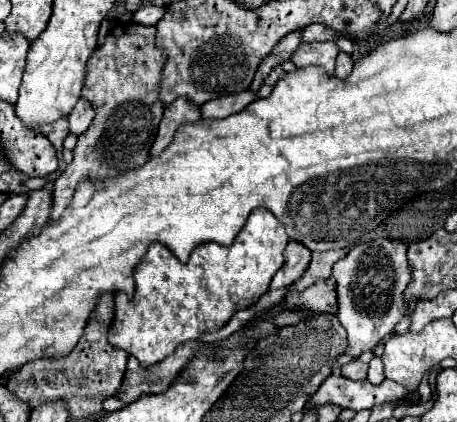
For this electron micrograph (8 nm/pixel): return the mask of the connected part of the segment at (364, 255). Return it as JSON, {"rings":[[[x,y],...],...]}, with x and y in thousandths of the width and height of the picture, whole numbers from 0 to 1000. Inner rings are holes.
{"rings":[[[832,564],[766,588],[766,597],[731,626],[726,654],[740,668],[740,754],[761,787],[761,844],[783,848],[792,834],[814,829],[836,801],[849,801],[862,773],[888,749],[893,720],[884,687],[893,668],[902,668],[888,592],[893,583],[884,573]]]}

